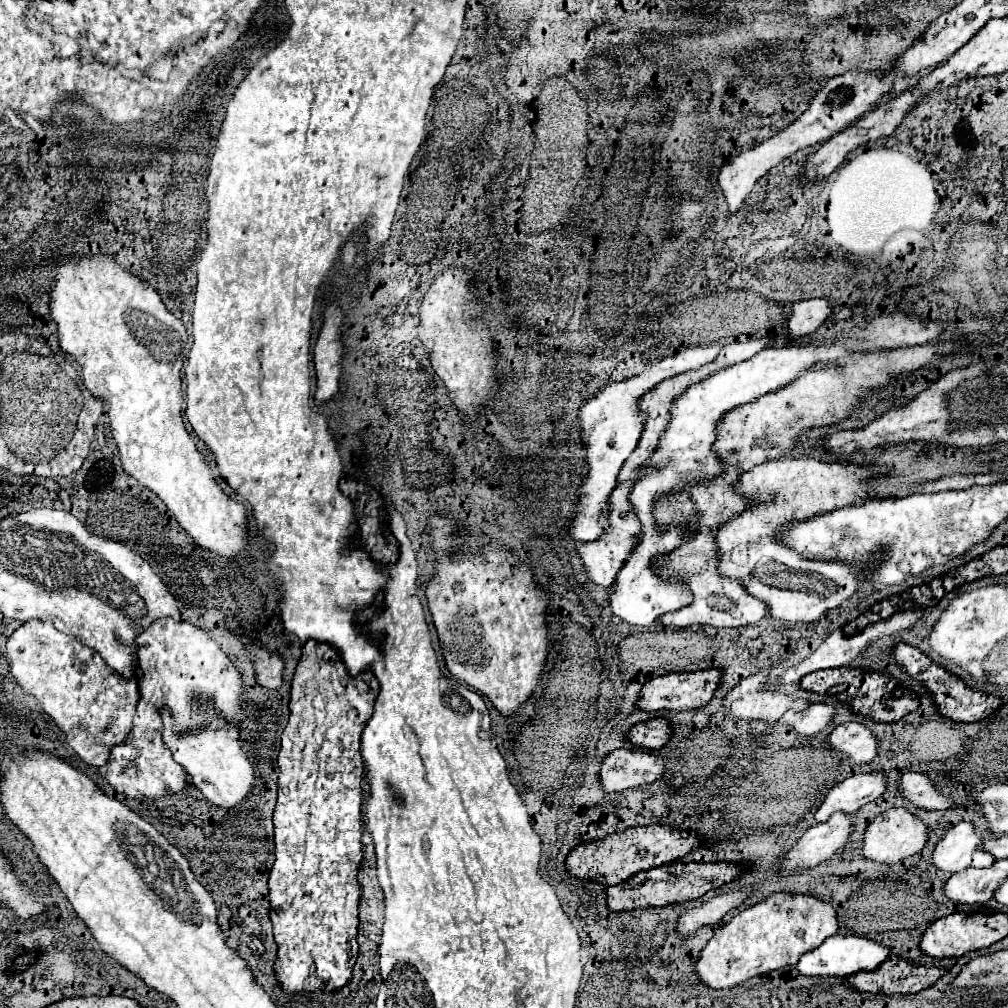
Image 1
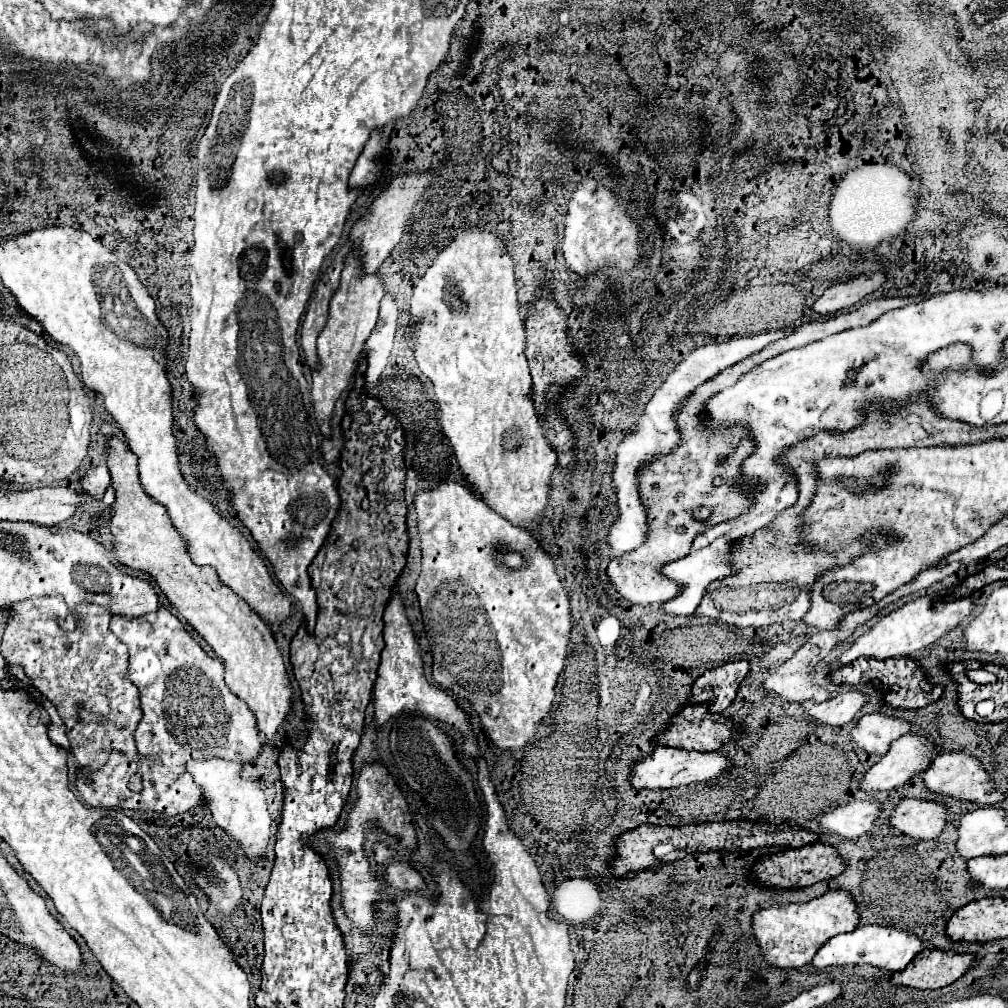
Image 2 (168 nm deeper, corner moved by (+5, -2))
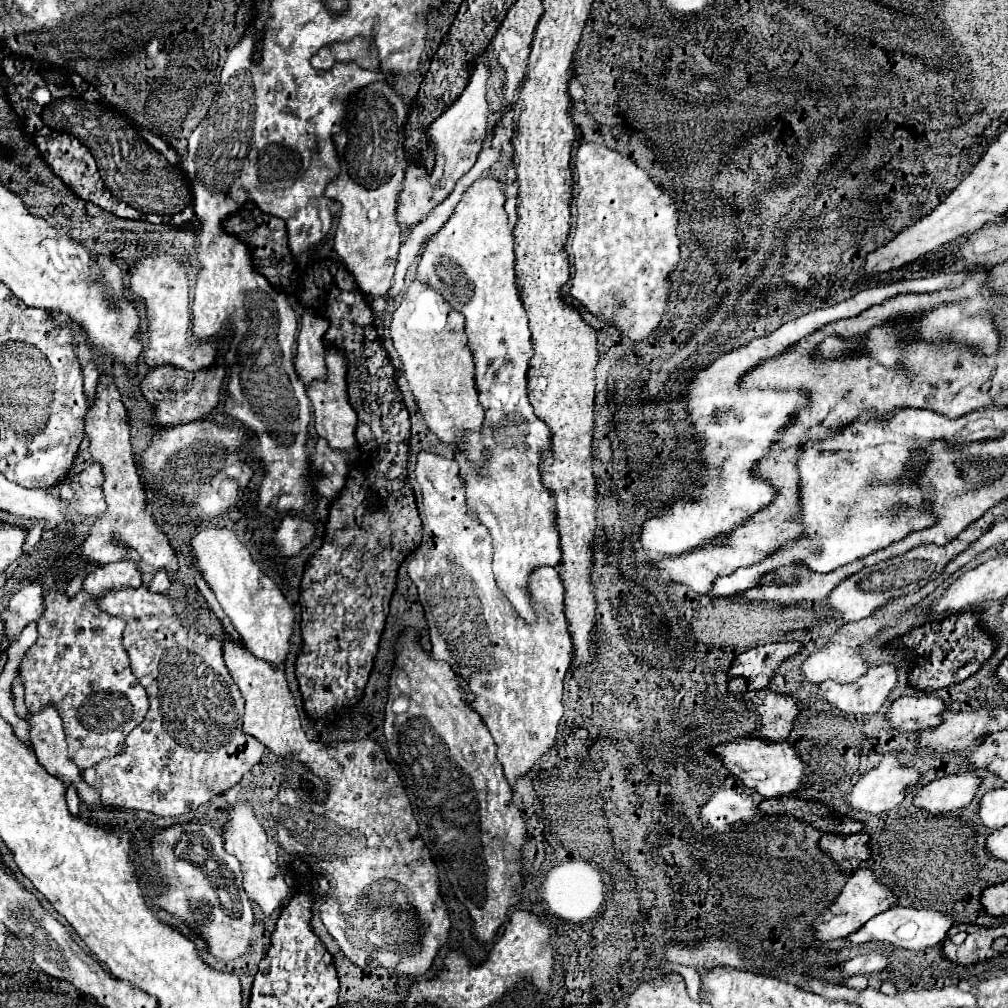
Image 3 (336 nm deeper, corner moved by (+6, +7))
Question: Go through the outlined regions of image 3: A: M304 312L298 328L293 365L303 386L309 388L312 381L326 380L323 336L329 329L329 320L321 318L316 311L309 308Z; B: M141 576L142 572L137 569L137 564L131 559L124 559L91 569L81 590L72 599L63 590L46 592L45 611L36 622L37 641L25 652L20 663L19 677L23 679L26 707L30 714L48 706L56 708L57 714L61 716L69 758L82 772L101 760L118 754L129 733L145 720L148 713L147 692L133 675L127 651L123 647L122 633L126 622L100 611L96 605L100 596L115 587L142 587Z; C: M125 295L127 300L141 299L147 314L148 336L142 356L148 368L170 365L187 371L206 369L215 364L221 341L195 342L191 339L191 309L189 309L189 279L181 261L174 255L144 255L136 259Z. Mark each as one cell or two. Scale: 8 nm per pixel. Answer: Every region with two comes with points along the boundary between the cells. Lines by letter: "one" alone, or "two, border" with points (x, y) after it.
A: one
B: one
C: one

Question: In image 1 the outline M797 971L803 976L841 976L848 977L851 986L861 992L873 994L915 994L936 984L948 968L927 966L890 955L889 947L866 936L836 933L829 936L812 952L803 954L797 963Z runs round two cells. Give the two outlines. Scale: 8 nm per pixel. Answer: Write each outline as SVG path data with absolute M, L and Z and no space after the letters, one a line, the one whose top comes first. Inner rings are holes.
M836 933L829 936L812 952L803 954L797 963L797 971L803 976L841 976L849 977L861 971L875 971L890 958L889 947L866 936Z
M892 955L875 971L861 971L848 977L851 986L873 994L915 994L936 984L948 968L927 966Z

